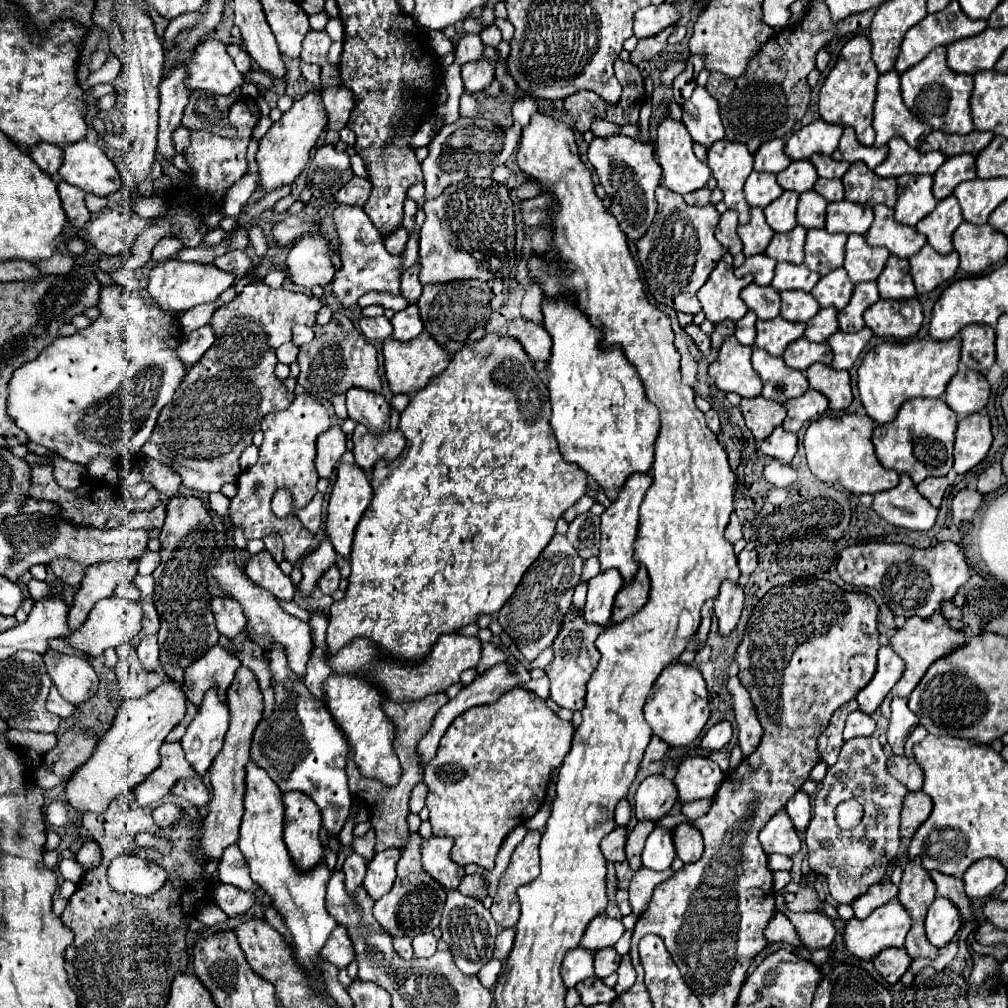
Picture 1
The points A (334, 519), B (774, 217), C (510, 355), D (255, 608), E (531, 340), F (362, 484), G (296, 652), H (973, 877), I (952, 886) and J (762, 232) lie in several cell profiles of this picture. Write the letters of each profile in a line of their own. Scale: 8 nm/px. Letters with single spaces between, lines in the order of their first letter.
A F
B
C
D G
E
H
I
J

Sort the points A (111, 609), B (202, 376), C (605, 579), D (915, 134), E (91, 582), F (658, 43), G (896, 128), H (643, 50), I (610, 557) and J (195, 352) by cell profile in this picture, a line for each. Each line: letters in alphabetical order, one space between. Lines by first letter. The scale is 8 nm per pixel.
A
B
C
D G
E
F H
I
J

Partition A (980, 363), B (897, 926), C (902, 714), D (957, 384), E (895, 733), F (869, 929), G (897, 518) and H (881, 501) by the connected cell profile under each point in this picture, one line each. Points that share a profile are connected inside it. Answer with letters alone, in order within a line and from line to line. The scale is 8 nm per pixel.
A
B F
C E
D
G H

